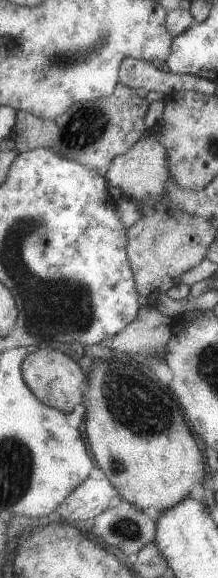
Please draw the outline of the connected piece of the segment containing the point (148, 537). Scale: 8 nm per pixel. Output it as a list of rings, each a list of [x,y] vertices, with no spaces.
[[[119,499],[95,517],[91,532],[124,554],[137,554],[145,545],[156,541],[157,523],[138,509],[136,503]]]

